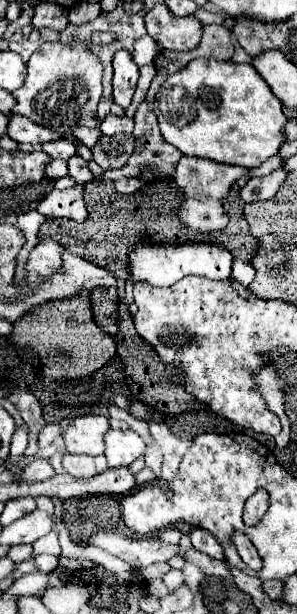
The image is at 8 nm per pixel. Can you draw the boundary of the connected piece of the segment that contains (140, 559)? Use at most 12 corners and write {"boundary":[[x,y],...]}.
{"boundary":[[113,532],[93,534],[93,544],[145,568],[167,562],[179,546],[157,538],[125,538]]}

